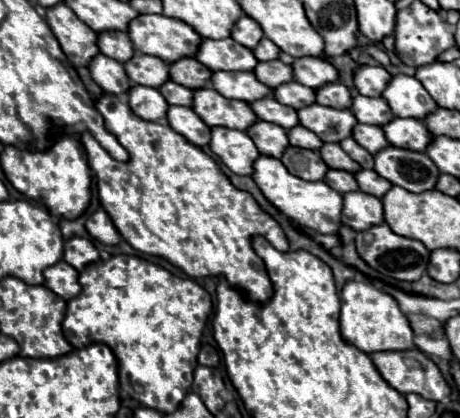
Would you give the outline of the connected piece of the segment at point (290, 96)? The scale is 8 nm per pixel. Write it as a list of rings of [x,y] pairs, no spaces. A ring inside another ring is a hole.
[[[297,81],[279,85],[275,89],[275,99],[283,105],[289,105],[293,109],[303,109],[305,105],[313,105],[315,103],[315,91],[311,87],[305,87]]]

